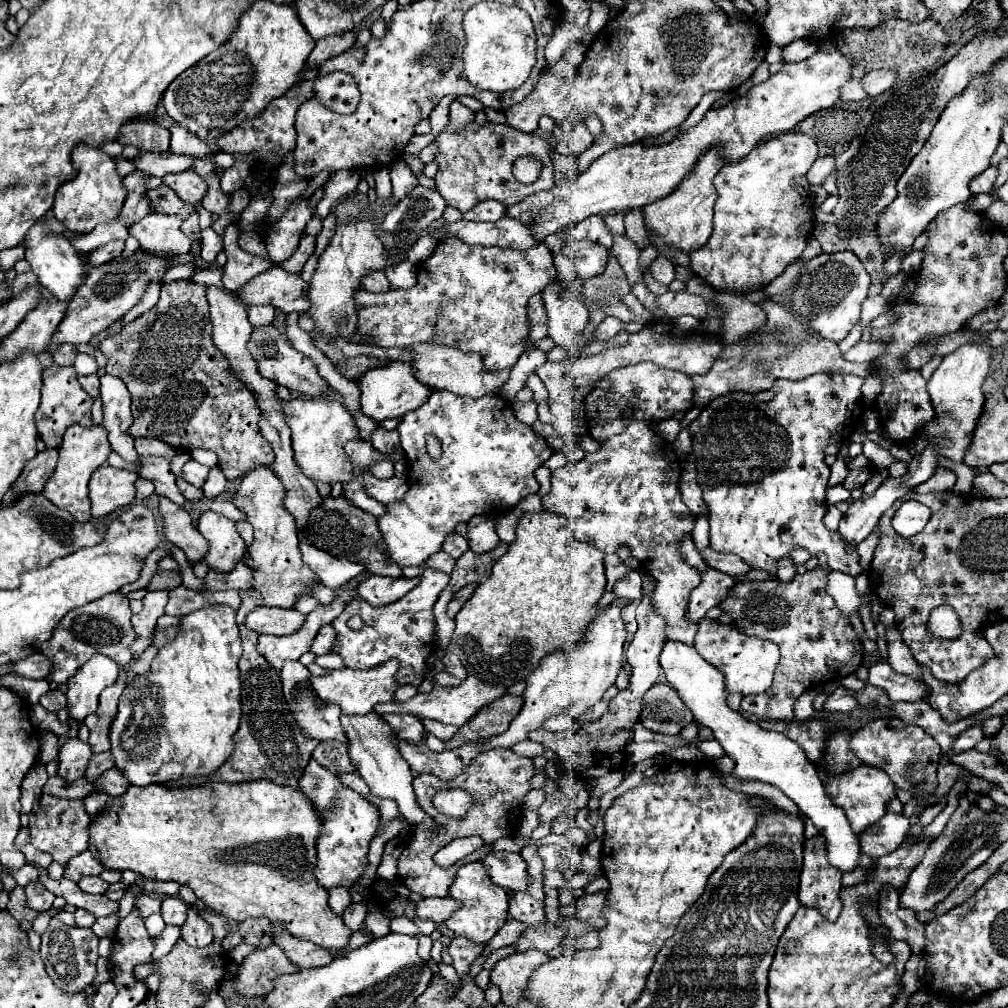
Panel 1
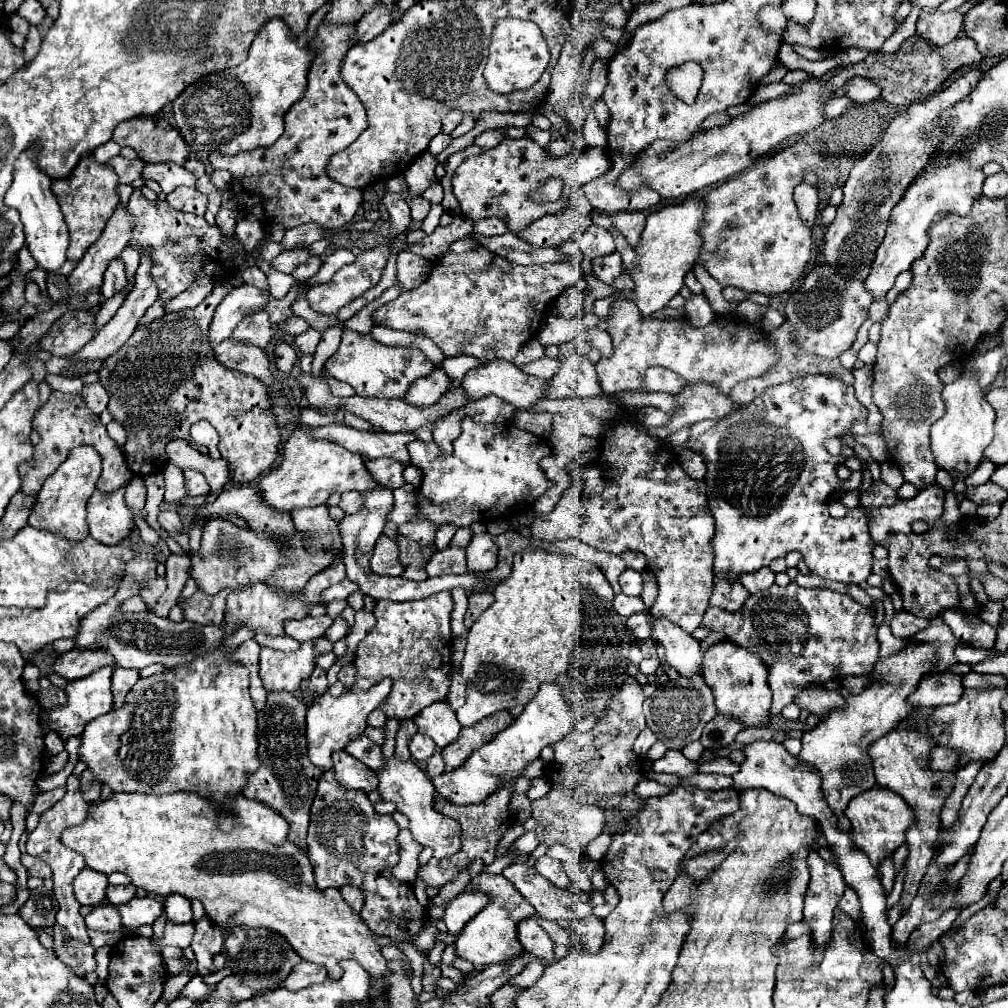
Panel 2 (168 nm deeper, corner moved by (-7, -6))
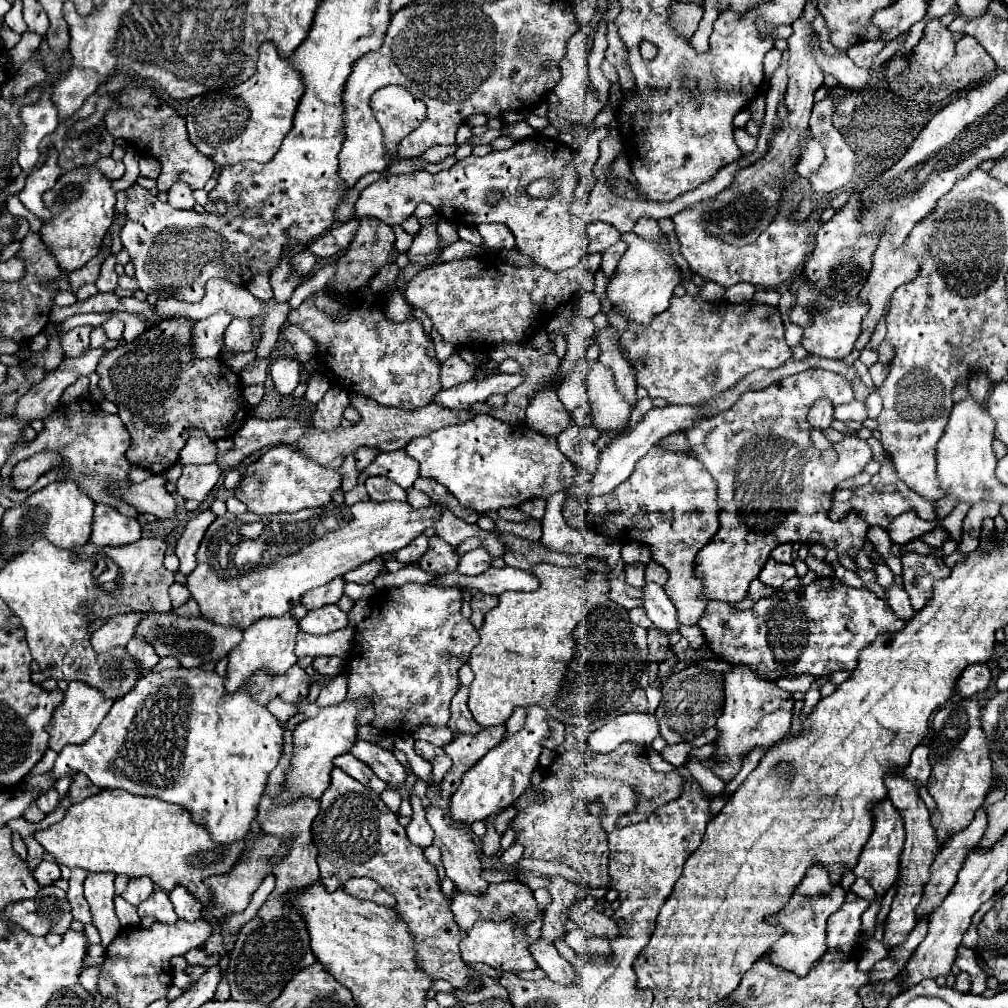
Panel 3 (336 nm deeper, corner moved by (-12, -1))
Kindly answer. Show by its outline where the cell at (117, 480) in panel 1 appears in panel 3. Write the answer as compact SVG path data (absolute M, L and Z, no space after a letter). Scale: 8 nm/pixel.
M96 504L90 542L96 546L124 546L142 538L138 520L122 516L118 510Z

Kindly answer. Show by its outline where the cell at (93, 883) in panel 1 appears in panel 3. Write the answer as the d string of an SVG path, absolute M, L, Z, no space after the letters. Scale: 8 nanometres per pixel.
M142 876L142 878L134 878L128 882L128 888L122 892L122 898L128 900L130 904L138 906L140 902L144 902L154 890L154 884L148 876Z

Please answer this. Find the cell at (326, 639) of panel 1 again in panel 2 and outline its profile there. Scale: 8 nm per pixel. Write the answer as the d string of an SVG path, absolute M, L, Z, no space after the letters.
M337 617L337 619L333 621L333 625L327 629L325 637L327 637L331 643L337 643L339 639L343 639L343 637L347 635L347 631L349 631L349 625L347 625L347 621L343 621L341 617Z

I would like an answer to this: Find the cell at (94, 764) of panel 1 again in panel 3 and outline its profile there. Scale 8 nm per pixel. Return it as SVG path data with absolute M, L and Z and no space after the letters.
M76 774L72 778L72 784L70 784L70 790L68 790L68 796L70 796L70 802L76 804L76 802L82 802L86 800L88 796L94 796L100 788L96 788L86 774Z

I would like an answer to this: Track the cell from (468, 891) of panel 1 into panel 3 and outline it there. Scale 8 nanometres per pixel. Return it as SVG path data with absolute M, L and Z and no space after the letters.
M480 920L476 922L466 938L460 940L460 952L466 964L488 964L496 970L506 970L506 972L520 972L520 970L534 970L536 968L536 960L530 954L530 946L532 942L536 942L540 938L540 920L530 922L526 928L510 928L510 920L508 922L488 922L488 920Z

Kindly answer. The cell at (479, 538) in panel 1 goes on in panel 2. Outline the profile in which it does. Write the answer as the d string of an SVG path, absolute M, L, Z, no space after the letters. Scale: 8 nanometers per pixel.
M489 531L473 535L465 553L469 571L491 571L497 563L497 547Z

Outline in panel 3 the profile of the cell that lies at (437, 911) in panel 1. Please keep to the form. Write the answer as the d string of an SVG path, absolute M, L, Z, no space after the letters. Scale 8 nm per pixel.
M508 880L508 882L500 882L500 884L490 884L488 890L482 896L456 892L452 896L452 912L454 912L456 922L458 922L458 926L462 930L470 930L472 924L478 922L478 920L506 922L508 918L512 918L512 922L516 922L516 926L526 926L528 922L532 922L532 918L538 918L542 914L542 910L538 908L538 902L534 900L532 890L526 884L522 884L520 880Z

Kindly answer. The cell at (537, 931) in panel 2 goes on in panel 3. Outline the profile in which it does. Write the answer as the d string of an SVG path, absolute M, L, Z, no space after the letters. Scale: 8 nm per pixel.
M538 940L532 944L532 956L550 980L560 982L560 984L572 984L576 980L574 968L558 954L554 946Z

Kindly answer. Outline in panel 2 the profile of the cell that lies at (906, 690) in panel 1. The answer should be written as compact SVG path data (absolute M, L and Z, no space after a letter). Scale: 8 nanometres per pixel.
M931 673L919 681L919 687L913 695L909 695L907 703L919 709L925 707L941 707L949 703L957 703L963 693L961 675L953 673Z

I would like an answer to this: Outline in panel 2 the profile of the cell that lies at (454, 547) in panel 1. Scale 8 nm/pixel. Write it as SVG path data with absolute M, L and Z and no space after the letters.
M463 527L463 529L457 529L457 533L455 533L455 537L451 539L451 547L467 547L469 545L469 541L471 541L471 529L469 527Z

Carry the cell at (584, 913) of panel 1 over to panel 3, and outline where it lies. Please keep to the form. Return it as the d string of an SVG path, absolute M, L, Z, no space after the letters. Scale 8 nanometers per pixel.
M582 928L568 932L564 942L582 958L594 958L594 956L608 956L612 954L610 950L610 942L606 938L596 938L586 934Z

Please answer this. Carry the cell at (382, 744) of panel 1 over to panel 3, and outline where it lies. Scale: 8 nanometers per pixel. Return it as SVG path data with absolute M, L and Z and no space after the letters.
M430 806L426 810L426 820L434 830L434 842L432 844L440 848L442 862L444 862L444 868L446 868L446 876L456 884L456 890L464 892L464 894L482 894L488 888L488 882L484 878L480 878L482 864L480 864L478 850L476 850L472 836L468 836L468 832L460 826L450 826L448 818L444 816L444 812L440 808Z

